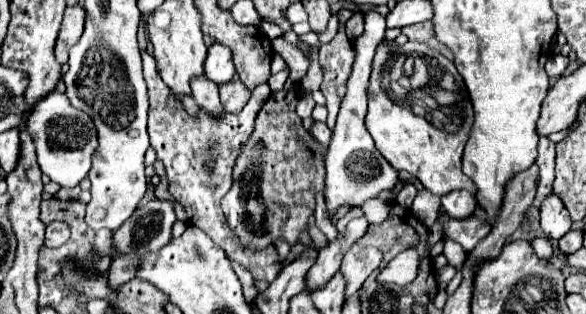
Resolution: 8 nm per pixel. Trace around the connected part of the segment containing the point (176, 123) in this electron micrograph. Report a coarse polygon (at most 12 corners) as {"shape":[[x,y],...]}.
{"shape":[[144,51],[150,145],[168,191],[254,279],[280,273],[274,247],[244,251],[220,201],[270,85],[240,113],[192,117]]}

